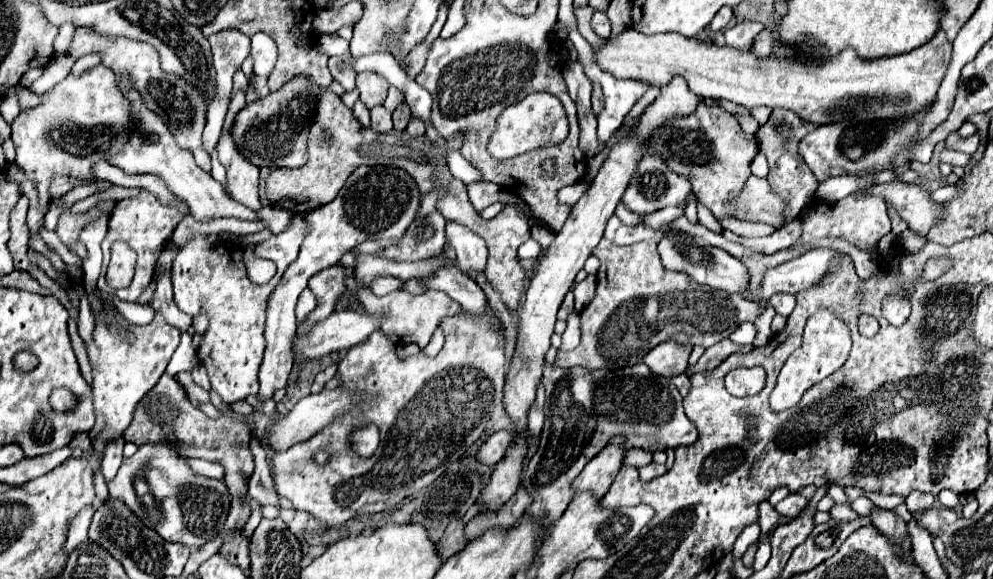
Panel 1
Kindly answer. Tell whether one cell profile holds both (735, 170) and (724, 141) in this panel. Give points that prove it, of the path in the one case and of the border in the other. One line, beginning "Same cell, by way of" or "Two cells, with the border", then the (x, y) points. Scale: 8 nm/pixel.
Same cell, by way of (731, 156)

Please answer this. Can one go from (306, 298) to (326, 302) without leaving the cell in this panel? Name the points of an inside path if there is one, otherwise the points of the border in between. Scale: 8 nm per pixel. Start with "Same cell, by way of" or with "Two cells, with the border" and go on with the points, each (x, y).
Two cells, with the border (299, 323), (303, 322), (317, 307), (317, 298), (315, 297), (314, 293), (312, 293), (312, 290), (308, 288)

